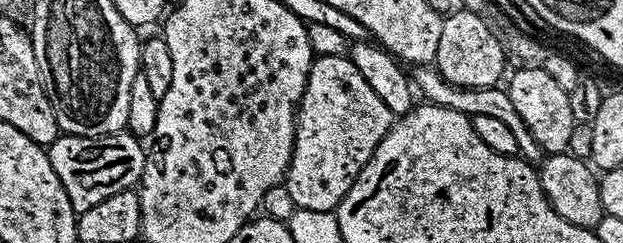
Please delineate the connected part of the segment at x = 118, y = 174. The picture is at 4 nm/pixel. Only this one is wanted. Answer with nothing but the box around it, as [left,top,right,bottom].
[46,130,146,214]

